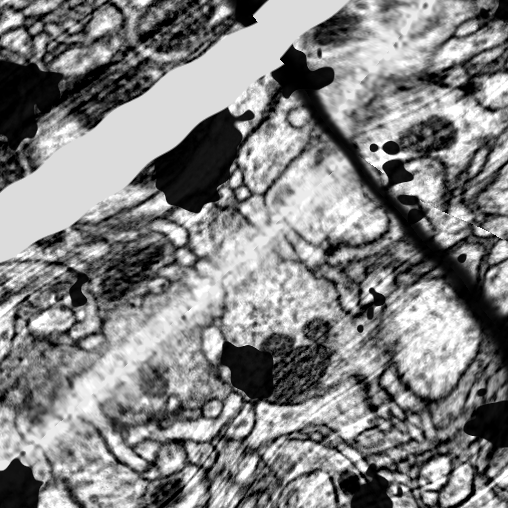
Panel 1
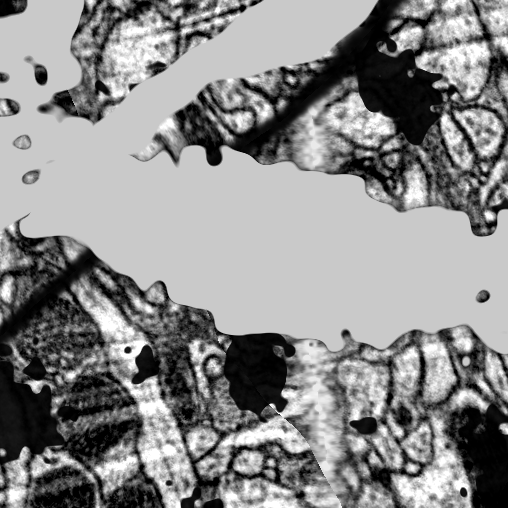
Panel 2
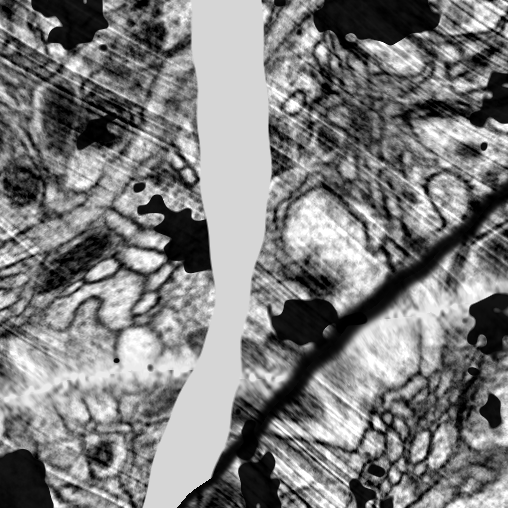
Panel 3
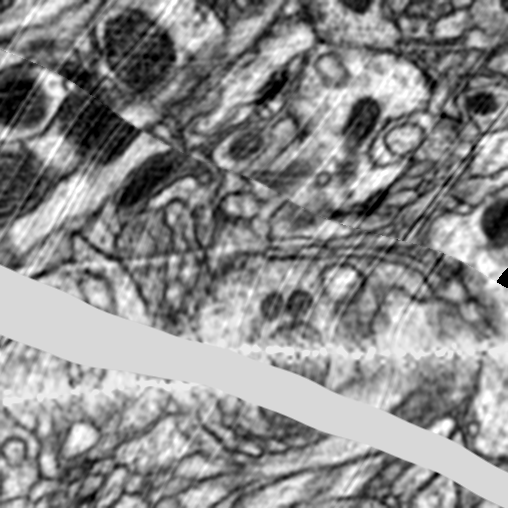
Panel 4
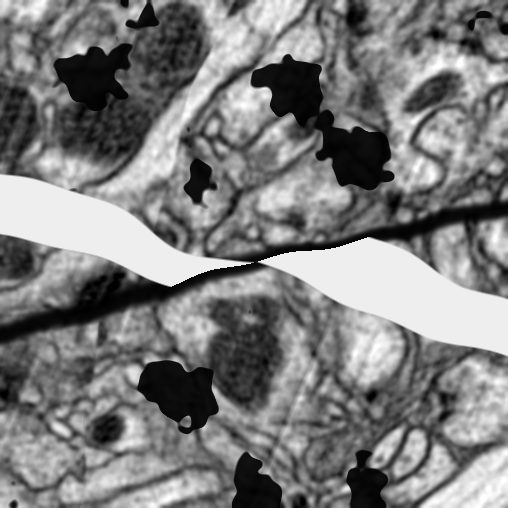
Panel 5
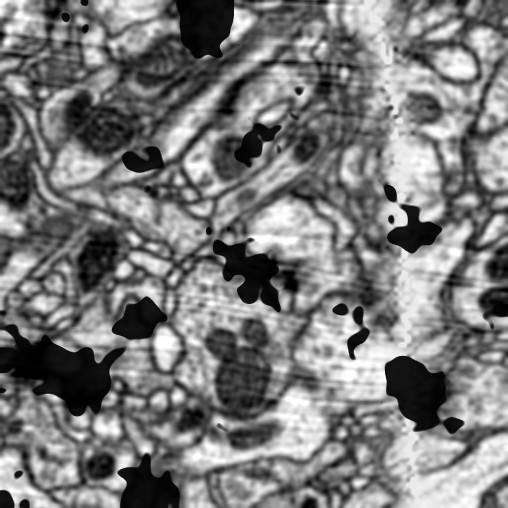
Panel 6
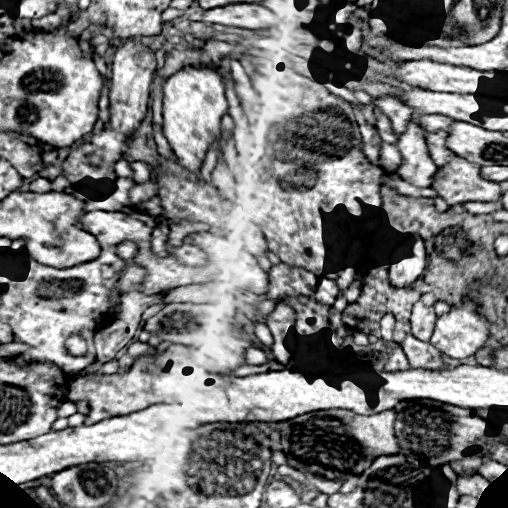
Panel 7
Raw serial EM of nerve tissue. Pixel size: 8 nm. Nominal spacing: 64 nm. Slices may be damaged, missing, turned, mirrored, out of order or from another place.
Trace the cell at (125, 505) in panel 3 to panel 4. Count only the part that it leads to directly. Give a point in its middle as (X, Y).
(126, 507)

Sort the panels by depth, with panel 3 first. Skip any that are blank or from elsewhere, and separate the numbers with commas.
3, 6, 1, 5, 7, 2, 4

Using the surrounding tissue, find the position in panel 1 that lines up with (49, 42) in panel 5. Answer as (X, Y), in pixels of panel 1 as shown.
(39, 15)

